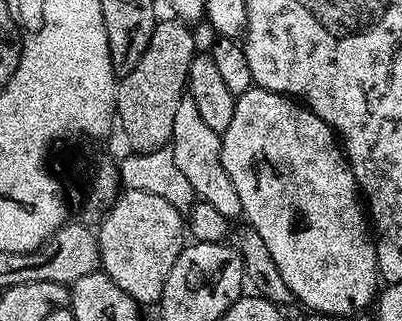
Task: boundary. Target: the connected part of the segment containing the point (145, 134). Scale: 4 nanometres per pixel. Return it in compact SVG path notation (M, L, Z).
M178 19L156 20L149 47L129 75L118 78L115 86L115 115L118 128L123 128L130 148L148 153L164 148L173 135L173 119L187 92L189 63L197 52L192 26Z

